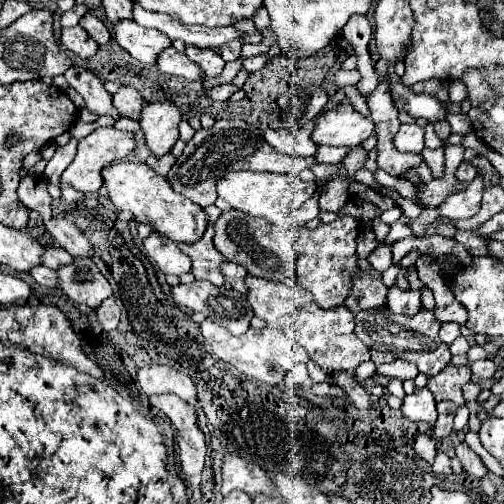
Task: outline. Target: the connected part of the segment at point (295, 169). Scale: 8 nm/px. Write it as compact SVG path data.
M217 121L211 129L201 129L193 135L193 139L185 145L183 153L177 157L173 167L169 169L169 181L171 187L191 199L197 205L205 209L207 203L215 203L217 191L215 185L219 179L223 179L229 171L271 171L271 173L293 173L299 175L303 169L311 167L315 163L313 157L287 157L275 153L267 141L263 139L263 133L245 121Z

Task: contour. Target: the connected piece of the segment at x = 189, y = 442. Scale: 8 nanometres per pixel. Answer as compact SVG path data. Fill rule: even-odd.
M173 393L149 397L149 401L153 407L163 411L171 419L173 427L177 429L179 459L185 477L199 475L203 471L203 461L205 461L205 437L197 427L195 407L183 403Z

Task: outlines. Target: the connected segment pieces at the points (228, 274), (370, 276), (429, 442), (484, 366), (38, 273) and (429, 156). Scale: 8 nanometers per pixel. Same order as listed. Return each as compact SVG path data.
M225 261L225 263L219 265L219 267L221 267L221 273L223 273L225 281L229 281L235 291L239 291L239 293L245 295L245 293L247 293L247 287L245 287L245 283L243 283L243 277L247 275L247 271L245 271L241 265L229 263L229 261Z
M361 271L353 277L353 289L349 293L349 297L345 299L345 305L353 311L359 313L363 309L373 309L385 303L385 295L387 295L387 287L381 281L381 273L373 271Z
M423 433L415 439L415 445L413 445L413 451L425 459L427 463L431 463L435 459L435 439L429 435L429 433Z
M491 359L475 361L475 363L471 363L471 371L477 379L491 379L495 373L495 363Z
M37 265L31 273L29 273L39 285L45 285L45 287L57 287L57 275L53 269L47 269L43 265Z
M441 147L435 149L435 151L423 149L421 155L427 161L427 165L431 167L431 173L433 173L435 179L439 178L439 175L443 175L443 149Z

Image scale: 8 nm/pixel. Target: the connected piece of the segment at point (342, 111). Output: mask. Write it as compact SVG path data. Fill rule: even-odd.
M341 103L329 111L323 111L311 133L315 145L355 147L361 145L373 133L373 123L357 113L353 105Z

